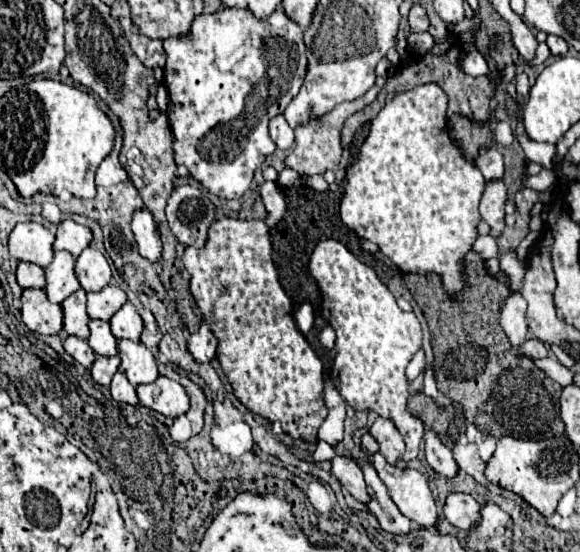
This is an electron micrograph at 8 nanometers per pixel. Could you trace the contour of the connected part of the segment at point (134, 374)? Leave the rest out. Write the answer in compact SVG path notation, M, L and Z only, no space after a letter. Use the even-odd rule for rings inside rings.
M120 339L118 357L122 359L118 371L124 373L134 387L140 383L152 383L158 377L156 359L140 341L134 343L128 339Z

